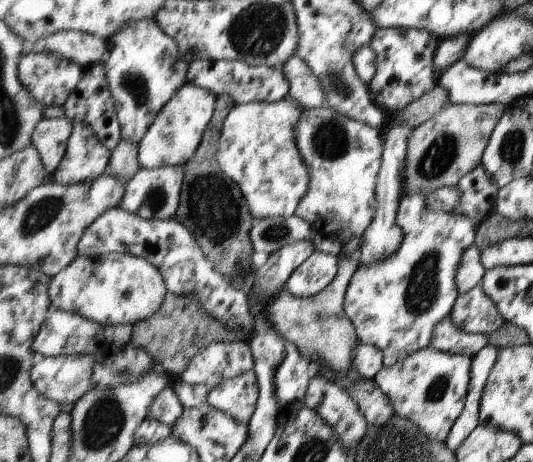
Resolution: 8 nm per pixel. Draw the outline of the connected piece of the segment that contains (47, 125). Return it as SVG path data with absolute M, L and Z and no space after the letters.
M68 116L63 119L46 117L42 123L39 123L33 144L41 153L50 178L55 176L59 167L62 167L74 132L75 122Z

